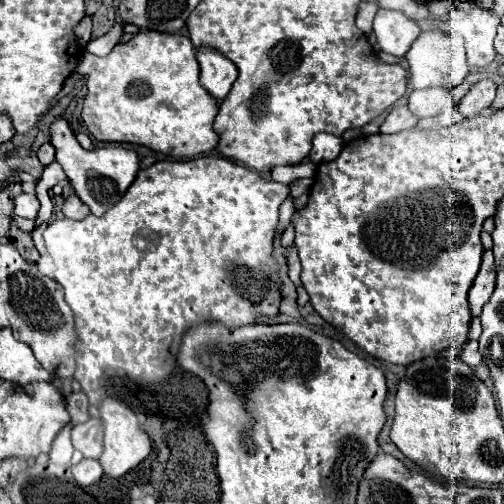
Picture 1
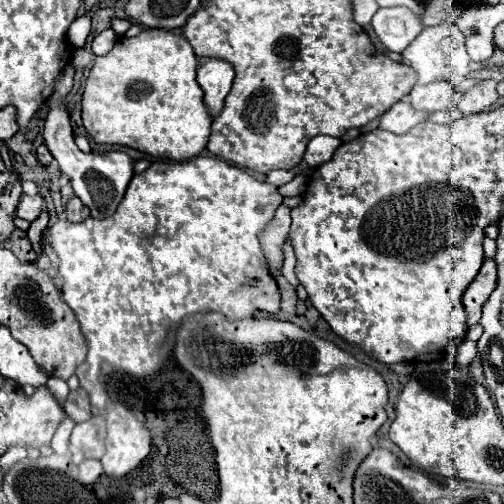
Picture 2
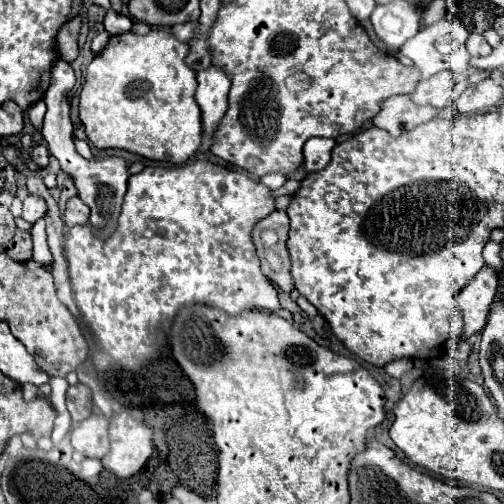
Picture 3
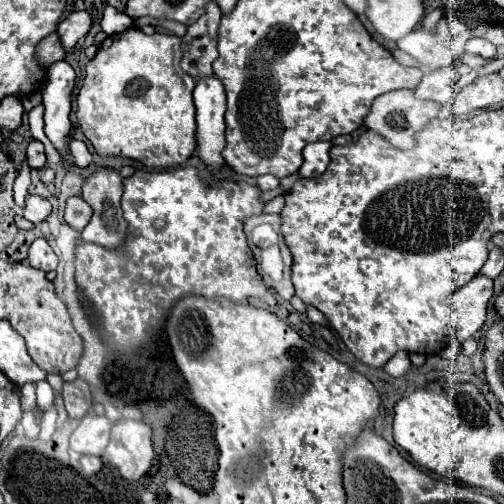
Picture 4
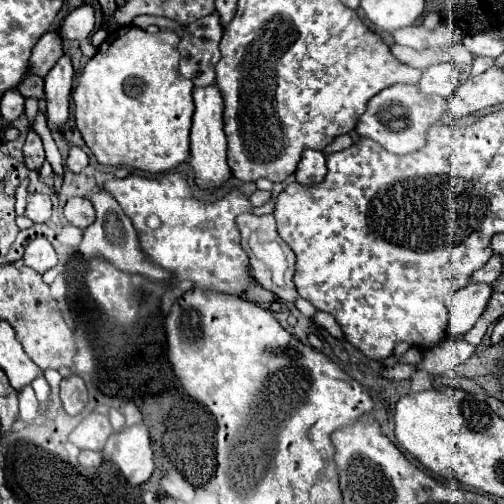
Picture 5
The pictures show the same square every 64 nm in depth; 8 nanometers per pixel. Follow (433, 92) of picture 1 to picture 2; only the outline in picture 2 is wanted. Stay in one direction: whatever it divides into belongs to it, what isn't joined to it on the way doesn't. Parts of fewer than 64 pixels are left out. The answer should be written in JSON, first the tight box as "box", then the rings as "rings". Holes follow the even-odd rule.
{"box":[410,80,454,112],"rings":[[[436,80],[430,84],[420,84],[420,86],[412,88],[410,102],[416,110],[426,110],[426,112],[444,110],[450,104],[452,90],[454,90],[454,86],[448,80]]]}

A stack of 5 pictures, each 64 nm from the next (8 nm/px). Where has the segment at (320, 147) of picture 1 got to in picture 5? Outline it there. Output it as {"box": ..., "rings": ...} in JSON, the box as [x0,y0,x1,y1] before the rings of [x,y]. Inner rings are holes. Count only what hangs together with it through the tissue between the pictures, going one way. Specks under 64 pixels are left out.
{"box":[294,150,326,184],"rings":[[[306,150],[302,154],[302,160],[298,162],[298,170],[294,176],[298,184],[320,184],[326,176],[326,156],[316,150]]]}

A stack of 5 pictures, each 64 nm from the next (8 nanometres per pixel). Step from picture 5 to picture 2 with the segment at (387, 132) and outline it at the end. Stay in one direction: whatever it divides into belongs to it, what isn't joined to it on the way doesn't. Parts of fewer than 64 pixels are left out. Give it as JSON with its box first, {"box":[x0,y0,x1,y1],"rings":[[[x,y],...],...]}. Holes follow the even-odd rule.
{"box":[380,100,428,134],"rings":[[[398,100],[388,108],[388,112],[380,116],[380,128],[394,132],[394,134],[404,134],[410,128],[414,128],[416,124],[424,122],[426,118],[428,118],[428,112],[414,110],[410,102]]]}

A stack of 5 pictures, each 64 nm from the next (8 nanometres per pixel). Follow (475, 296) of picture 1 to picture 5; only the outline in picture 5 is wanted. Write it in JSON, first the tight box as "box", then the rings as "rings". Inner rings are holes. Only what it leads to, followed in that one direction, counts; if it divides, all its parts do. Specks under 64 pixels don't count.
{"box":[446,284,492,336],"rings":[[[468,284],[466,288],[460,288],[446,298],[452,336],[464,334],[476,324],[486,308],[490,294],[492,290],[488,284]]]}

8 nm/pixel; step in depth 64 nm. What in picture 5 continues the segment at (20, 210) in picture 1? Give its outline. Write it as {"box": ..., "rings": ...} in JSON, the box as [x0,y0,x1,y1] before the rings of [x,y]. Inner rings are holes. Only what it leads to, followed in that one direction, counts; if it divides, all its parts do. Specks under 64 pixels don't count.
{"box":[26,194,52,222],"rings":[[[32,194],[26,204],[26,216],[32,222],[46,222],[52,214],[52,200],[46,194]]]}

